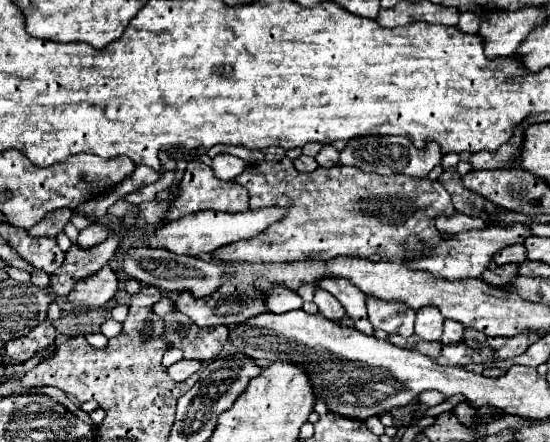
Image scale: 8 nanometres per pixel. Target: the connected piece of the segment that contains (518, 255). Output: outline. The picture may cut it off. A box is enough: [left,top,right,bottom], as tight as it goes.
[493,245,527,265]

